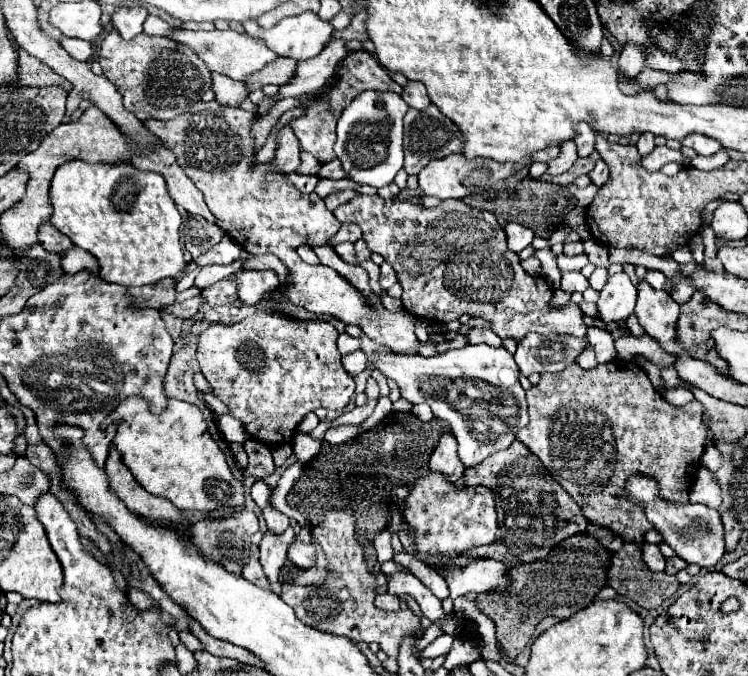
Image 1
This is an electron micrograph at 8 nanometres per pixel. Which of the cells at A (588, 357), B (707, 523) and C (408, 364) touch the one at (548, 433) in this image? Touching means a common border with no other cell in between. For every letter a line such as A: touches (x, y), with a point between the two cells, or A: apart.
A: touches (585, 368)
B: touches (643, 503)
C: touches (527, 413)

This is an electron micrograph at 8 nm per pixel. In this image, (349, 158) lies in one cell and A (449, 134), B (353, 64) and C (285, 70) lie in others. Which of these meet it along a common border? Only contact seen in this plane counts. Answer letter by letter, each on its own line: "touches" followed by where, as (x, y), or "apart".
A: touches (403, 138)
B: touches (349, 104)
C: apart

